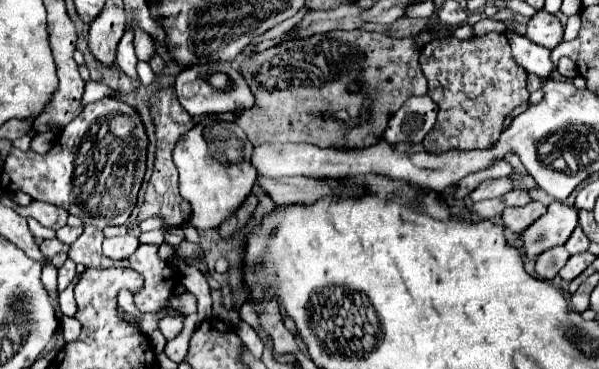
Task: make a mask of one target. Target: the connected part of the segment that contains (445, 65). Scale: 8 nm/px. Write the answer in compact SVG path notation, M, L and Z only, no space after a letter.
M503 33L467 41L453 37L433 39L421 49L419 65L429 83L427 95L439 107L437 123L423 139L423 147L429 153L491 147L503 131L505 117L529 99L527 71L515 63Z

